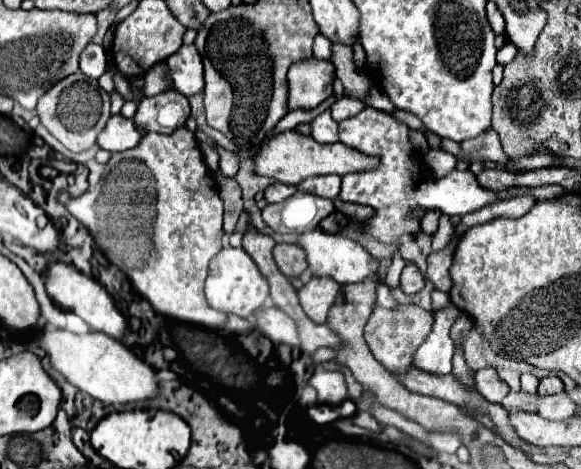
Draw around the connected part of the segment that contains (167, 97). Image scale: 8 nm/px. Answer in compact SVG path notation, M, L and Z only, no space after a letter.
M175 88L165 90L165 92L161 92L161 94L157 94L157 96L151 96L151 98L143 98L143 100L139 102L137 114L133 116L135 124L139 126L139 130L143 130L143 132L161 132L161 134L171 134L173 130L163 128L163 126L157 124L157 112L159 112L159 108L165 106L167 102L171 102L171 100L181 102L181 104L185 106L185 110L187 110L187 98L185 98L183 94L179 94Z

